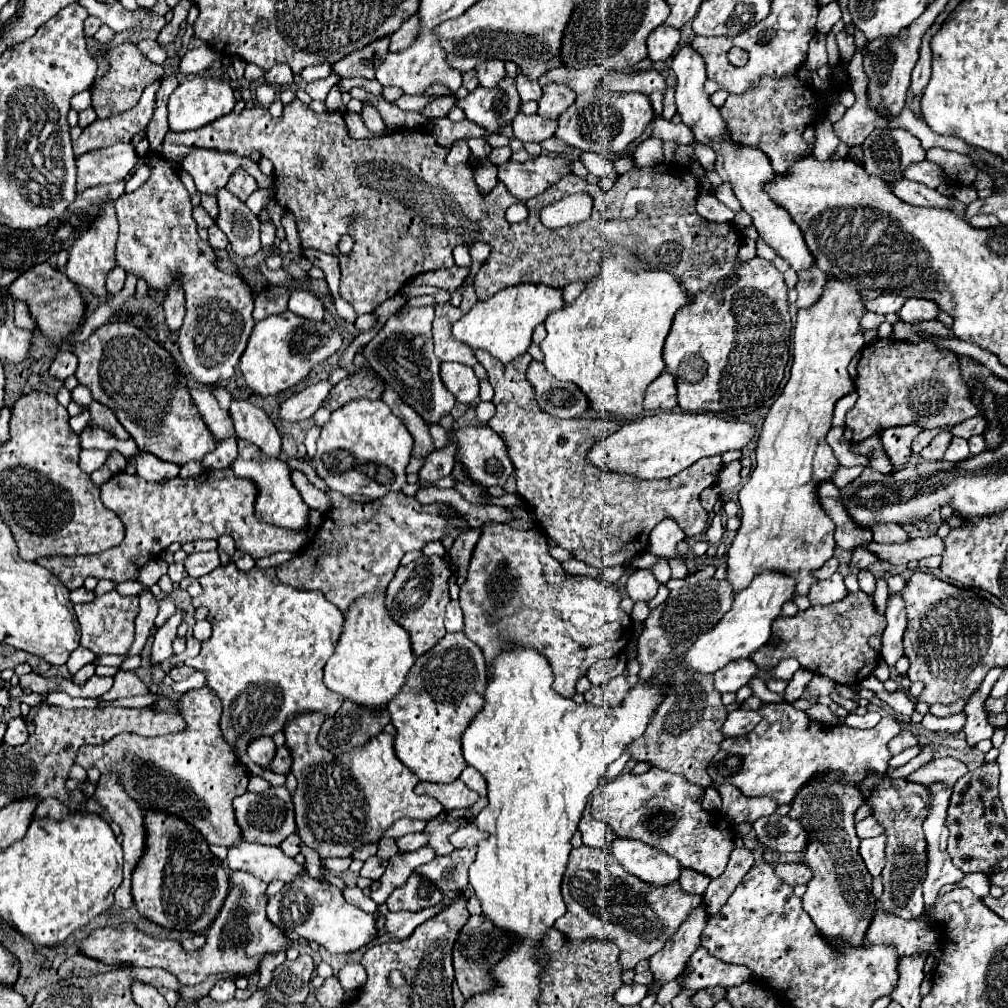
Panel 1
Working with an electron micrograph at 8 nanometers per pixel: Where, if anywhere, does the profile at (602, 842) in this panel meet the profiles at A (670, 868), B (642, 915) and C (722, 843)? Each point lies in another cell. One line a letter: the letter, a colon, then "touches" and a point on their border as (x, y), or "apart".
A: touches (612, 844)
B: touches (597, 847)
C: touches (611, 829)

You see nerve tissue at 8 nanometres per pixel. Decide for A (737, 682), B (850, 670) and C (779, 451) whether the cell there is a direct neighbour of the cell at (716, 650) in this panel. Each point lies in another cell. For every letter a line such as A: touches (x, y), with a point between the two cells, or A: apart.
A: touches (732, 661)
B: touches (770, 637)
C: touches (771, 570)

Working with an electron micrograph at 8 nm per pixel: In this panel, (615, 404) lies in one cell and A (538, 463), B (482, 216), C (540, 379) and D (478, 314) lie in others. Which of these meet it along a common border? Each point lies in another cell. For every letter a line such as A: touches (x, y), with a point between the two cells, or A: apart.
A: touches (611, 415)
B: touches (654, 268)
C: touches (567, 381)
D: touches (550, 312)

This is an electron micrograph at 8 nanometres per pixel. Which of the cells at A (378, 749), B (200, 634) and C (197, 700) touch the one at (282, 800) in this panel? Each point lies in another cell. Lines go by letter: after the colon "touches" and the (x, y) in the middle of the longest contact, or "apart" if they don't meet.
A: touches (294, 813)
B: apart
C: touches (235, 816)

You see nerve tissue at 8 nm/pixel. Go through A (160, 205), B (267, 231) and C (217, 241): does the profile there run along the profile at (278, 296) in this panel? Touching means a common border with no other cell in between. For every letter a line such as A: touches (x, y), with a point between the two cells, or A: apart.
A: touches (252, 310)
B: apart
C: apart

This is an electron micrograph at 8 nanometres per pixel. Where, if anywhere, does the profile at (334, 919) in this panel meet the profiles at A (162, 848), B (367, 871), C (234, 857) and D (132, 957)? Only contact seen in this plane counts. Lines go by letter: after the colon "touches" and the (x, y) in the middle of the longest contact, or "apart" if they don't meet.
A: apart
B: apart
C: touches (295, 878)
D: touches (269, 918)

